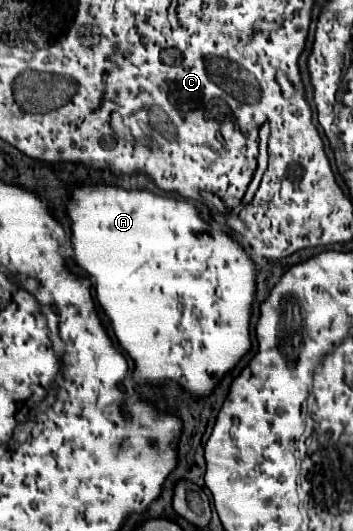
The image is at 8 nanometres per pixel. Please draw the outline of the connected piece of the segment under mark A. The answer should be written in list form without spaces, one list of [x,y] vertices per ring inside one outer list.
[[[81,186],[75,188],[69,200],[67,214],[73,222],[73,236],[71,236],[71,246],[77,264],[89,274],[89,280],[93,286],[97,286],[97,302],[103,308],[103,312],[109,316],[111,326],[115,330],[115,336],[119,338],[119,344],[131,354],[131,358],[137,364],[137,380],[153,382],[164,386],[165,380],[179,382],[185,390],[189,390],[195,398],[209,394],[213,386],[219,382],[221,374],[231,370],[241,356],[251,348],[249,342],[249,318],[251,318],[251,304],[253,304],[253,294],[255,294],[255,266],[251,258],[245,254],[241,244],[227,236],[225,232],[213,230],[209,224],[205,224],[199,218],[197,208],[187,202],[187,200],[171,200],[171,198],[159,198],[149,192],[127,192],[121,188],[113,186]]]

